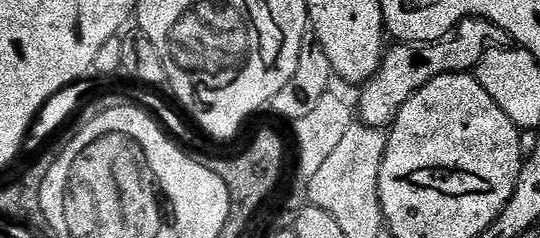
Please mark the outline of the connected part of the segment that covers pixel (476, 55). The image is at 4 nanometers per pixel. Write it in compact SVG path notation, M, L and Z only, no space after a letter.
M467 18L443 40L428 42L412 42L404 44L395 43L395 48L385 49L382 65L376 74L365 84L361 85L356 103L356 116L361 123L368 127L389 129L394 119L400 114L404 102L412 98L428 82L440 78L444 74L453 72L470 72L484 58L484 54L493 48L511 47L512 41L509 34L491 20L481 18Z

